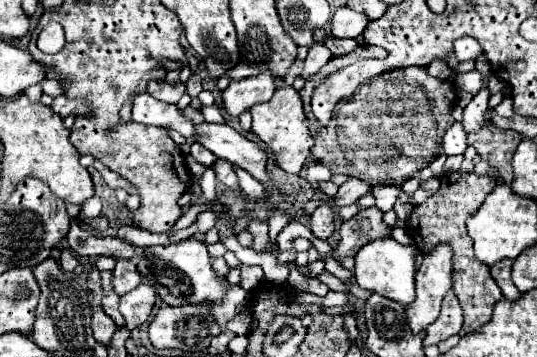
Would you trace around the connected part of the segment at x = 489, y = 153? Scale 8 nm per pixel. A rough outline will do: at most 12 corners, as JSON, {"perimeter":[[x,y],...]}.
{"perimeter":[[483,125],[467,143],[513,181],[513,159],[521,135]]}

